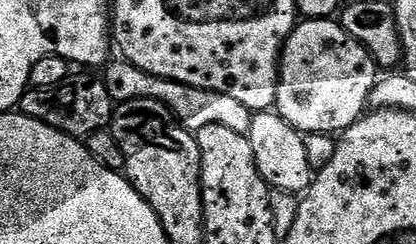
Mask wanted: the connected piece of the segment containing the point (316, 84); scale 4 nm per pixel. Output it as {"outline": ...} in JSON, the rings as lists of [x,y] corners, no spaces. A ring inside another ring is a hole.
{"outline":[[[330,18],[303,20],[287,37],[283,53],[279,55],[279,83],[274,109],[302,135],[338,135],[363,117],[368,109],[376,81],[377,67],[373,56],[369,56],[366,48],[353,35],[346,34],[338,21]]]}

